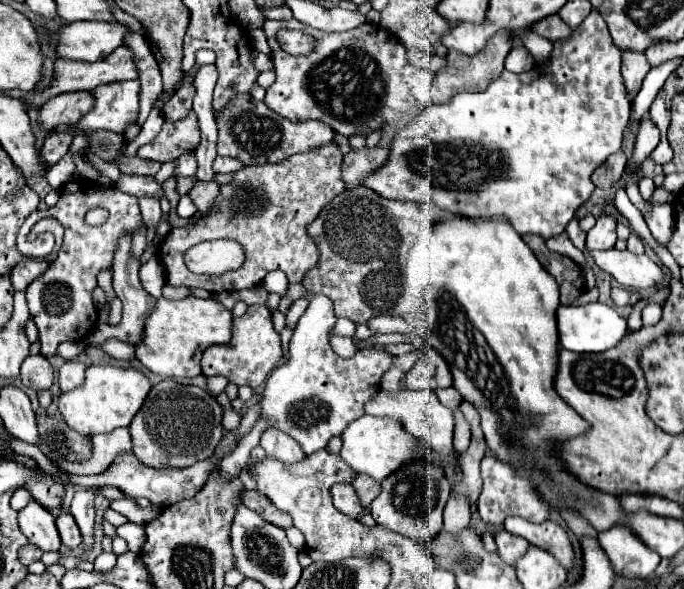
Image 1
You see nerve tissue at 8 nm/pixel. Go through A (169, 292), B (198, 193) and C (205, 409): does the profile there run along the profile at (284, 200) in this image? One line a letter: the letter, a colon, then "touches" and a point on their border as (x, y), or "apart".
A: touches (178, 285)
B: touches (215, 206)
C: apart

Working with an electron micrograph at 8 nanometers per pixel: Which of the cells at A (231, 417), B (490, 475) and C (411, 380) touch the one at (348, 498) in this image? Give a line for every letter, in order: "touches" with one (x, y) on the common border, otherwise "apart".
A: apart
B: apart
C: apart

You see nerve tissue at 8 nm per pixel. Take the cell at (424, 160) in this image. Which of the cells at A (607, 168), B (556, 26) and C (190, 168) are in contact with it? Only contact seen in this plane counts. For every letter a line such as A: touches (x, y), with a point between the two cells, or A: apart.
A: touches (601, 164)
B: touches (564, 38)
C: apart

